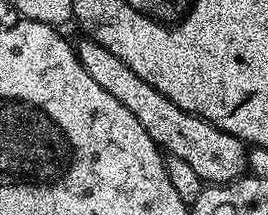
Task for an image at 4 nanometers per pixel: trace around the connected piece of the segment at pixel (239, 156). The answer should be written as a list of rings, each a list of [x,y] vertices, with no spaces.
[[[87,39],[81,42],[81,45],[75,46],[75,50],[82,67],[90,71],[90,79],[94,79],[98,87],[114,95],[114,99],[118,99],[118,103],[122,103],[122,107],[126,107],[126,111],[130,111],[130,115],[134,115],[134,119],[142,123],[146,135],[150,135],[150,139],[154,139],[156,146],[165,154],[178,155],[178,159],[190,163],[190,168],[208,185],[229,185],[245,176],[248,155],[244,142],[214,127],[206,119],[182,111],[182,107],[178,107],[176,103],[170,103],[170,99],[162,95],[162,91],[150,87],[146,79],[134,75],[134,71],[130,71],[126,63],[122,63],[98,43]]]

